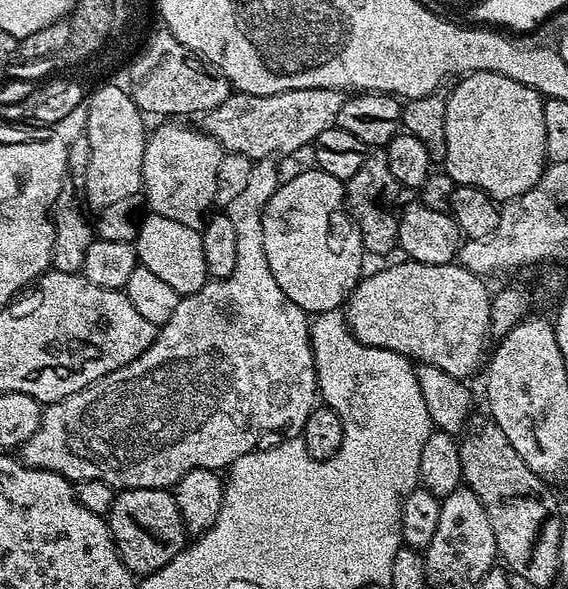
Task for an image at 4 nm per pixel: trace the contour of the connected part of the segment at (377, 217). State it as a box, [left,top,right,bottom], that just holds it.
[345,150,399,256]

